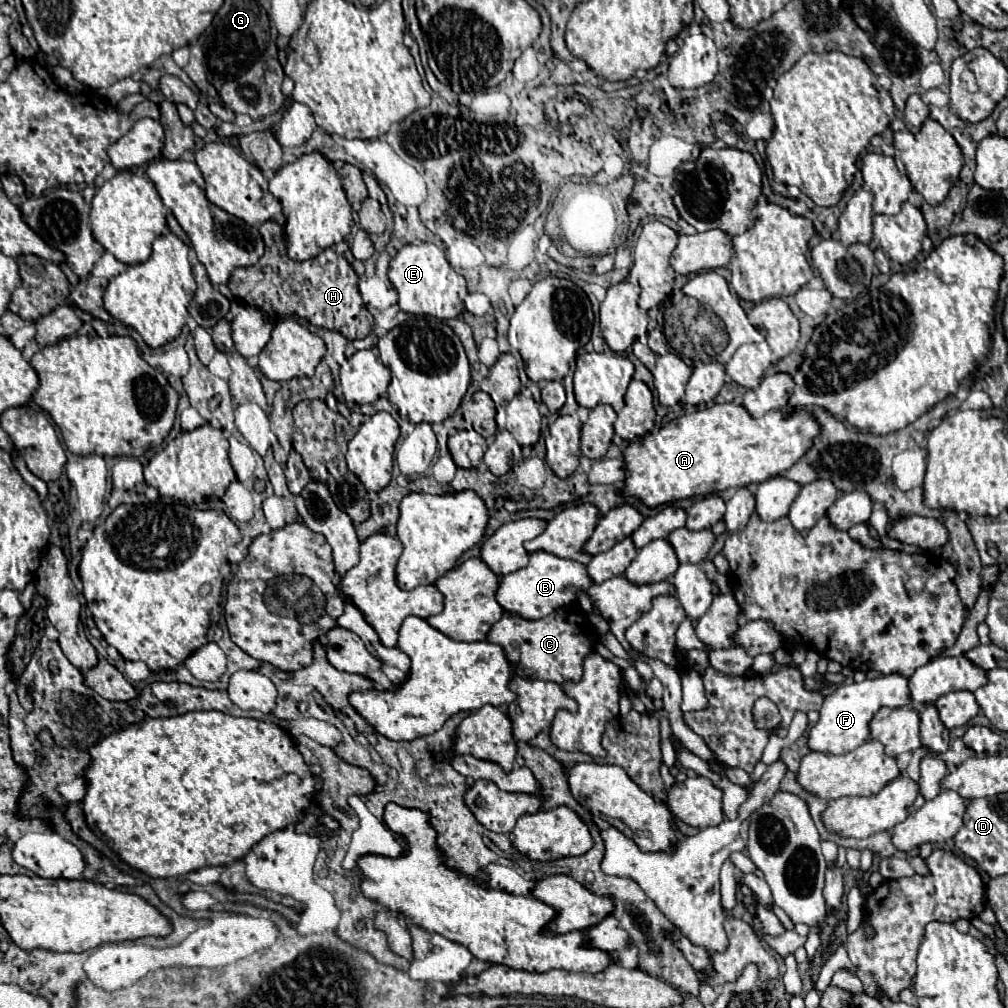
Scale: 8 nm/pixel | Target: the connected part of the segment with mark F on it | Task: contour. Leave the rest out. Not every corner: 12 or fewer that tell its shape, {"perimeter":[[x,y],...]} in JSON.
{"perimeter":[[901,673],[825,697],[809,747],[845,755],[869,739],[881,707],[911,705]]}

